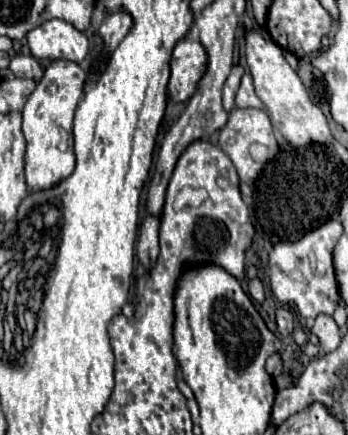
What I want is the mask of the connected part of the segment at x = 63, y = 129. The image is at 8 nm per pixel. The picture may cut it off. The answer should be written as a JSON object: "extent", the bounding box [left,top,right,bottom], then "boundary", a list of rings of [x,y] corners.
{"extent":[23,60,87,190],"boundary":[[[53,60],[43,78],[37,82],[37,88],[27,98],[23,108],[23,134],[27,140],[25,152],[25,178],[27,184],[35,190],[51,188],[55,182],[67,178],[75,170],[73,148],[61,152],[59,142],[71,142],[73,114],[83,98],[87,74],[77,62],[71,60]]]}

